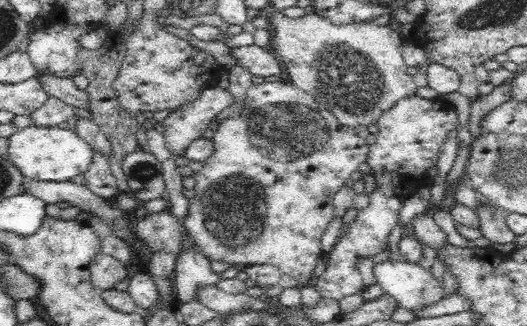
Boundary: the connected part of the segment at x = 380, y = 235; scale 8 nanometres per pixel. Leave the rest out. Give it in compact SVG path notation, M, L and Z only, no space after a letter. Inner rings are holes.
M417 94L404 98L382 114L377 122L379 134L376 136L376 142L369 145L369 153L366 159L371 175L376 179L376 188L369 194L366 207L358 208L356 218L346 231L342 231L337 243L329 252L326 270L314 285L322 298L339 301L344 296L361 293L364 290L366 286L362 281L362 274L358 271L358 262L362 258L373 258L382 250L386 250L390 230L400 224L398 214L405 198L412 196L418 189L427 186L426 172L433 166L438 165L442 144L446 142L448 133L452 132L457 124L459 124L457 110L450 103L442 98L426 100L426 98L420 98Z

